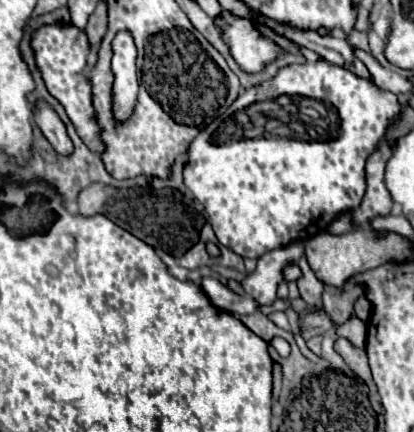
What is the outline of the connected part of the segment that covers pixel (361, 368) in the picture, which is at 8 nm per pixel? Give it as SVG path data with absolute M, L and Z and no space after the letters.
M339 338L335 342L335 350L345 358L345 362L349 364L349 368L369 386L371 394L377 394L377 386L371 378L371 370L369 370L369 362L367 362L367 354L361 348L353 348L345 338Z

